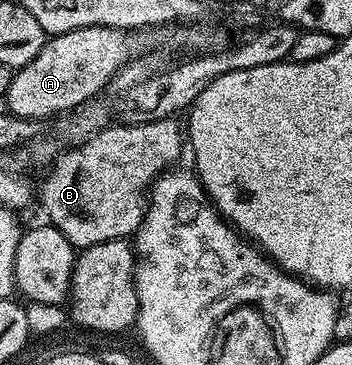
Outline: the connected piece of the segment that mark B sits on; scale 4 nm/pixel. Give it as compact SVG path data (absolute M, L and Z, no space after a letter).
M176 117L160 118L154 122L140 122L139 124L106 125L96 134L85 139L80 144L74 144L64 152L58 153L52 159L53 171L39 182L39 202L45 209L48 221L75 248L84 248L103 244L107 240L116 238L128 239L136 235L141 221L145 218L147 195L153 181L166 170L178 165L177 157L183 150L183 126L177 123Z

